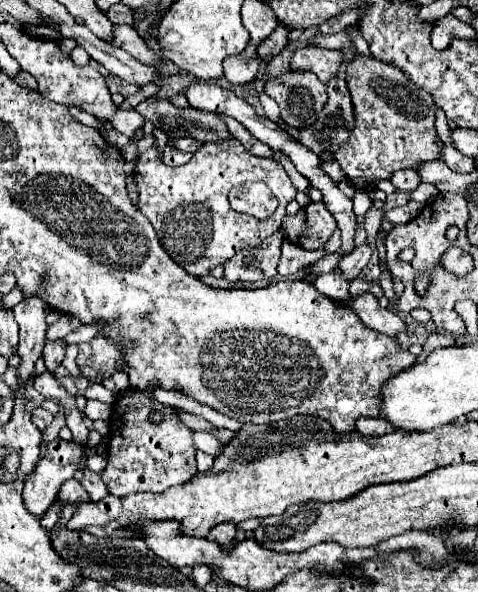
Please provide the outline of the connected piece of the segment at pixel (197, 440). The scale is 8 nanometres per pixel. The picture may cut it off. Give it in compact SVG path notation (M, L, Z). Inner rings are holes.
M193 432L193 444L197 444L199 450L203 450L205 454L211 454L213 458L217 458L221 454L219 440L207 432Z

